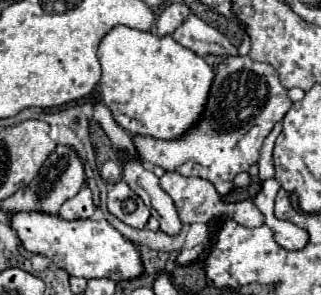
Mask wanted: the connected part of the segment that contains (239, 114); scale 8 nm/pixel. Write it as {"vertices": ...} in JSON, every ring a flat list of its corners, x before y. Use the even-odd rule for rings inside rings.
{"vertices":[[248,55,226,57,218,65,202,123,198,123,198,127,194,127,186,139,176,141,142,139,136,135,136,149,142,161,160,165,164,171,178,171,186,177,196,175,208,179,220,195,226,195,232,189,232,177,258,163,262,141,272,127,282,121,290,107,292,101,288,91,282,87,278,71,272,65,256,63]]}

